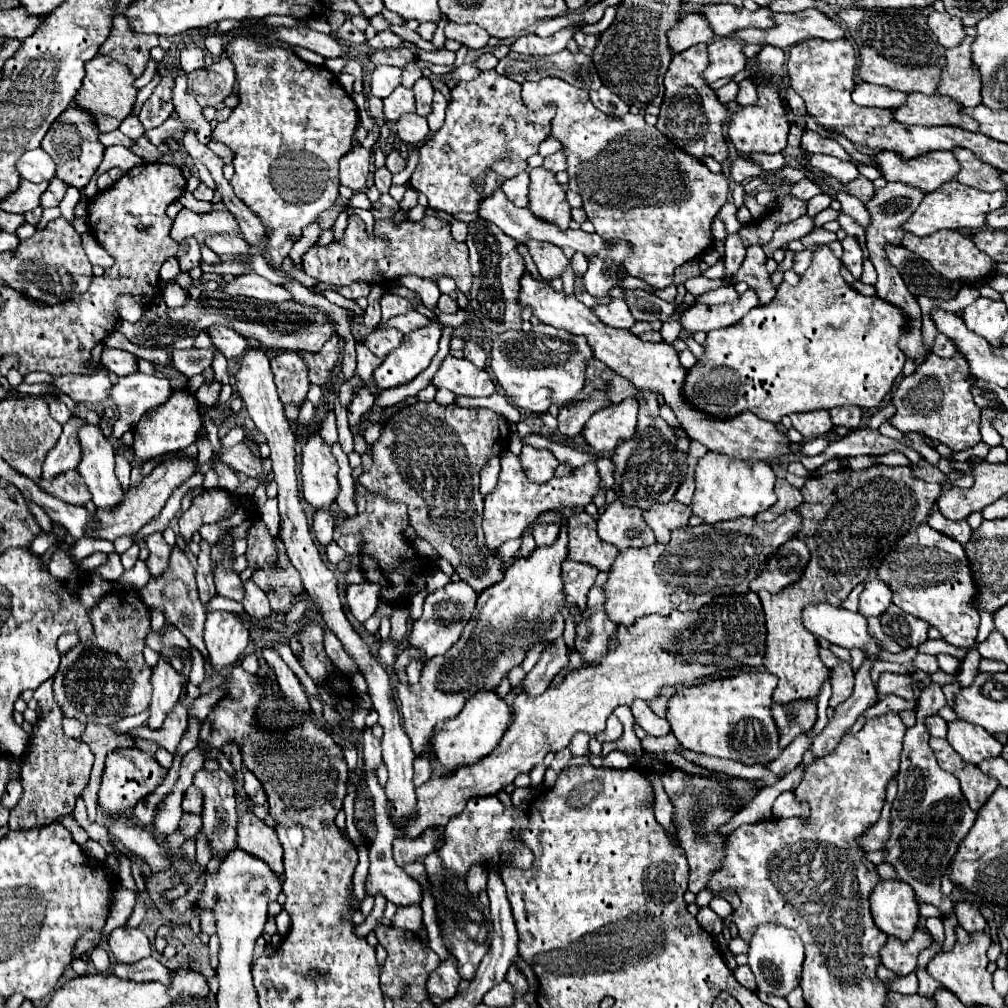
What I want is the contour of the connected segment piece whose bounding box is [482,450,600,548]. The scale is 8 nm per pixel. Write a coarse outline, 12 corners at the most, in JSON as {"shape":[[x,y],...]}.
{"shape":[[502,452],[484,498],[488,548],[522,538],[542,512],[592,502],[600,474],[586,462],[566,478],[528,480]]}

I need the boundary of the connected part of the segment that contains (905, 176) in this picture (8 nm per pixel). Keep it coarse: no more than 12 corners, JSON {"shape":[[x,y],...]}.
{"shape":[[878,152],[886,182],[934,192],[958,174],[952,152]]}

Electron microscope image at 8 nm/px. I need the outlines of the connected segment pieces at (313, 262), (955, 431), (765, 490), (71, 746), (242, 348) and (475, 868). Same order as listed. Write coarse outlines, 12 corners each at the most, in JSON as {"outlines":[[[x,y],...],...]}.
{"outlines":[[[350,214],[342,240],[312,246],[302,270],[368,284],[452,276],[468,294],[466,242],[434,216]],[[930,354],[894,390],[902,432],[982,442],[968,362]],[[706,452],[692,512],[704,522],[756,516],[776,502],[762,460]],[[52,680],[20,758],[10,830],[72,814],[94,756],[66,738]],[[210,326],[212,344],[228,358],[246,352],[246,338],[228,326]],[[471,866],[466,877],[470,894],[486,888],[486,868]]]}

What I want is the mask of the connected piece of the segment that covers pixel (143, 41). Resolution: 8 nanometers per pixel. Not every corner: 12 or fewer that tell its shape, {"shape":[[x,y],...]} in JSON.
{"shape":[[116,16],[100,54],[124,62],[138,78],[156,34],[136,34]]}

